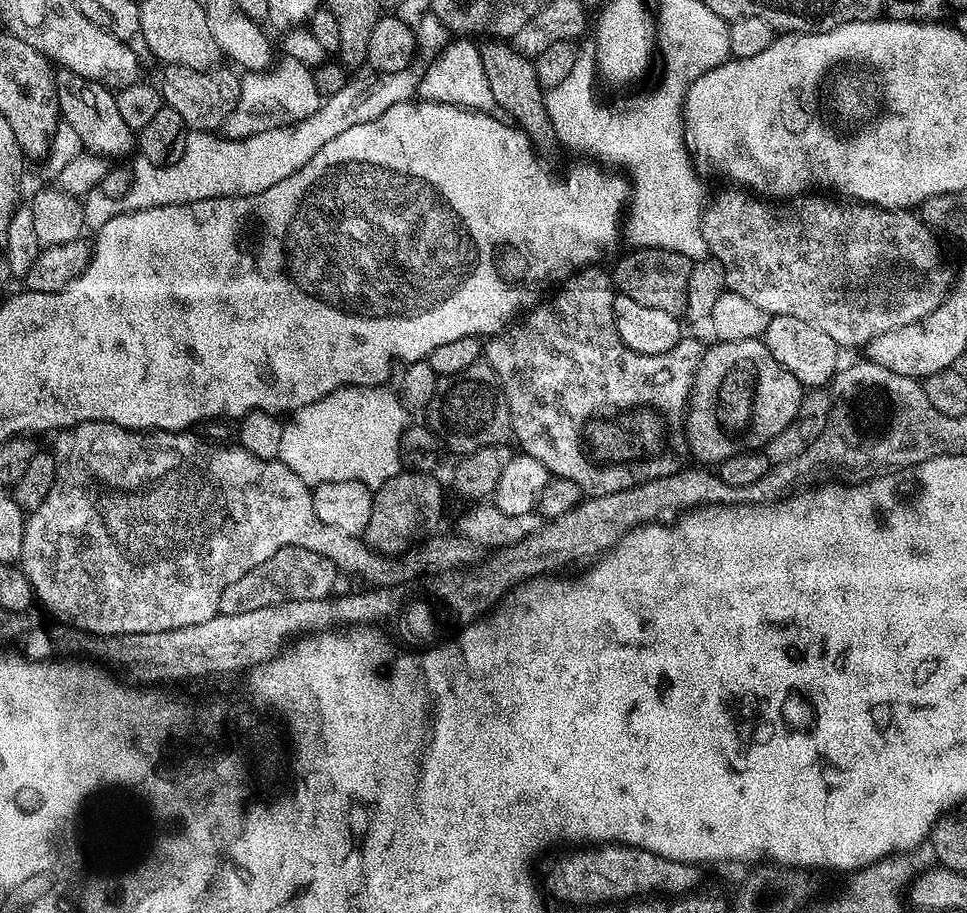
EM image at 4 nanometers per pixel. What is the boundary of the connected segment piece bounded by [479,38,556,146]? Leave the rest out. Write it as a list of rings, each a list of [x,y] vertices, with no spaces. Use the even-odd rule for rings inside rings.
[[[488,38],[485,44],[479,45],[484,83],[487,95],[505,112],[505,117],[514,121],[515,127],[525,132],[535,145],[553,143],[556,131],[550,122],[550,114],[546,114],[544,92],[538,82],[535,63],[524,56],[511,43],[500,38]]]

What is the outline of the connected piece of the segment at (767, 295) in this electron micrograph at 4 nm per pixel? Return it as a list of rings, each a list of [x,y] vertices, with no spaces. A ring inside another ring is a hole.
[[[743,191],[724,192],[716,201],[709,203],[702,212],[702,234],[708,243],[708,251],[711,259],[722,262],[722,270],[726,270],[727,291],[742,294],[742,298],[747,298],[749,302],[755,302],[762,306],[762,310],[768,312],[769,317],[789,316],[799,318],[802,322],[810,322],[810,326],[815,326],[818,330],[830,334],[834,342],[839,344],[841,349],[856,348],[866,346],[878,334],[886,334],[886,330],[898,330],[898,326],[910,326],[910,322],[918,322],[930,314],[940,304],[942,293],[945,291],[944,276],[940,273],[942,266],[942,256],[934,256],[930,242],[920,242],[920,238],[914,238],[914,226],[894,226],[892,224],[892,210],[867,206],[854,202],[837,202],[832,198],[825,198],[820,194],[808,194],[795,202],[763,202],[758,198],[749,198]]]

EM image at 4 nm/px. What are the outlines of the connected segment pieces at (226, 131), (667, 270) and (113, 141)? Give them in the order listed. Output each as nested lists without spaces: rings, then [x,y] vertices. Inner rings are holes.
[[[285,59],[283,63],[281,68],[276,66],[263,72],[244,72],[240,76],[238,106],[234,106],[230,118],[224,123],[223,135],[231,140],[250,138],[254,134],[262,134],[262,130],[302,122],[302,118],[310,118],[310,114],[320,108],[322,97],[318,86],[314,86],[312,68],[297,60]]]
[[[636,248],[631,250],[616,264],[610,275],[615,291],[626,298],[634,298],[641,306],[650,306],[653,310],[666,310],[683,313],[686,306],[686,290],[690,286],[690,270],[693,261],[686,254],[661,248]]]
[[[63,70],[55,73],[56,101],[60,107],[63,123],[74,126],[81,145],[94,154],[101,154],[109,158],[124,156],[134,148],[134,133],[122,114],[118,114],[116,92],[105,88],[103,84],[82,78],[73,72]]]

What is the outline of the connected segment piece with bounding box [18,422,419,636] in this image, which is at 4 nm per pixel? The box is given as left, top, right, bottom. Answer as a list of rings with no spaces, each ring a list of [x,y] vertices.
[[[94,422],[93,424],[79,424],[73,428],[65,428],[55,437],[56,445],[50,448],[56,469],[54,470],[54,486],[50,486],[50,494],[46,494],[46,502],[42,502],[42,506],[38,506],[35,510],[27,513],[24,525],[26,526],[26,534],[22,542],[22,554],[18,561],[19,567],[22,569],[24,576],[30,582],[35,599],[40,600],[53,612],[54,615],[60,619],[65,625],[71,626],[75,629],[80,629],[83,632],[91,633],[94,636],[110,636],[122,634],[153,634],[158,631],[178,630],[180,627],[197,625],[200,622],[207,622],[210,618],[214,618],[220,611],[220,599],[226,590],[226,586],[230,586],[234,582],[238,582],[238,578],[242,578],[246,574],[250,574],[250,570],[254,570],[254,566],[262,566],[262,562],[266,562],[266,558],[270,558],[270,554],[278,554],[278,550],[283,548],[305,548],[306,550],[314,550],[314,554],[322,554],[326,558],[330,558],[330,562],[341,573],[346,574],[351,569],[364,572],[364,575],[373,576],[375,579],[393,580],[399,579],[399,575],[403,578],[412,579],[419,577],[419,563],[412,564],[411,568],[403,568],[401,570],[394,570],[394,566],[384,567],[379,565],[379,561],[372,559],[369,556],[363,539],[351,536],[350,534],[342,534],[340,530],[334,530],[334,526],[326,526],[324,522],[317,518],[314,514],[312,506],[312,488],[302,482],[302,478],[298,478],[298,474],[294,474],[292,470],[278,460],[262,460],[254,458],[254,454],[250,454],[246,449],[233,446],[233,448],[224,448],[223,443],[209,442],[207,439],[201,438],[199,435],[191,436],[191,431],[185,430],[182,432],[131,432],[128,428],[119,428],[113,424],[103,424],[102,422]]]

